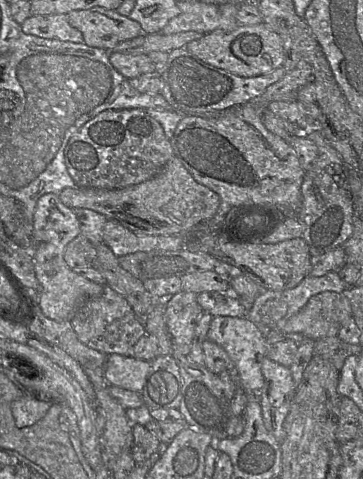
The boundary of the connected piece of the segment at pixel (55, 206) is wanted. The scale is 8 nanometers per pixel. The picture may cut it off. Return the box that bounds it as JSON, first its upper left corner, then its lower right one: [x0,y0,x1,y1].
[32,193,104,321]

